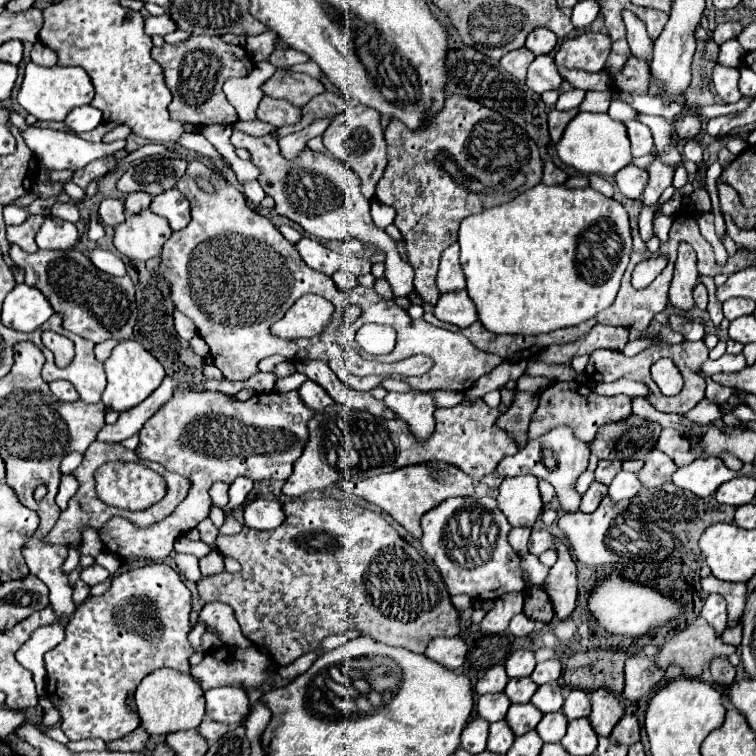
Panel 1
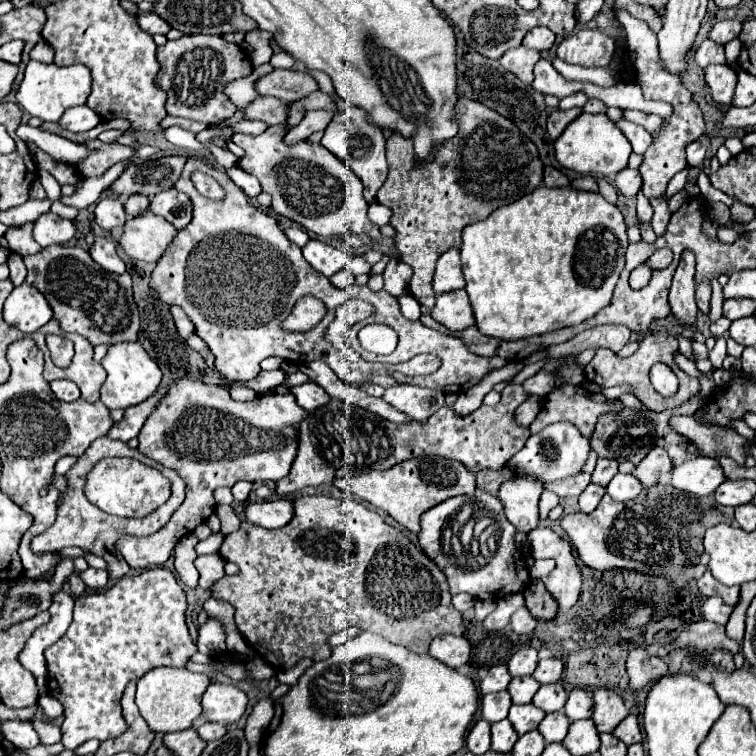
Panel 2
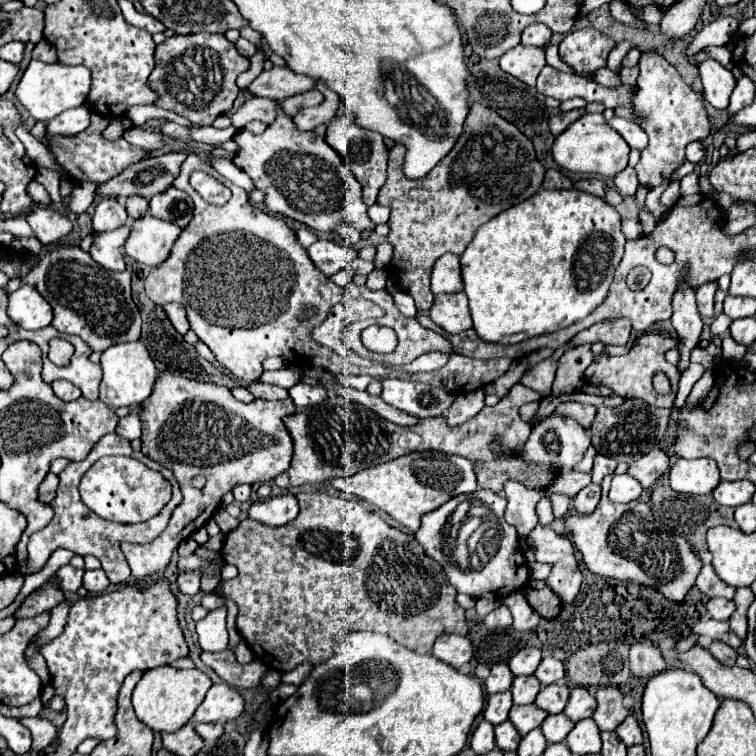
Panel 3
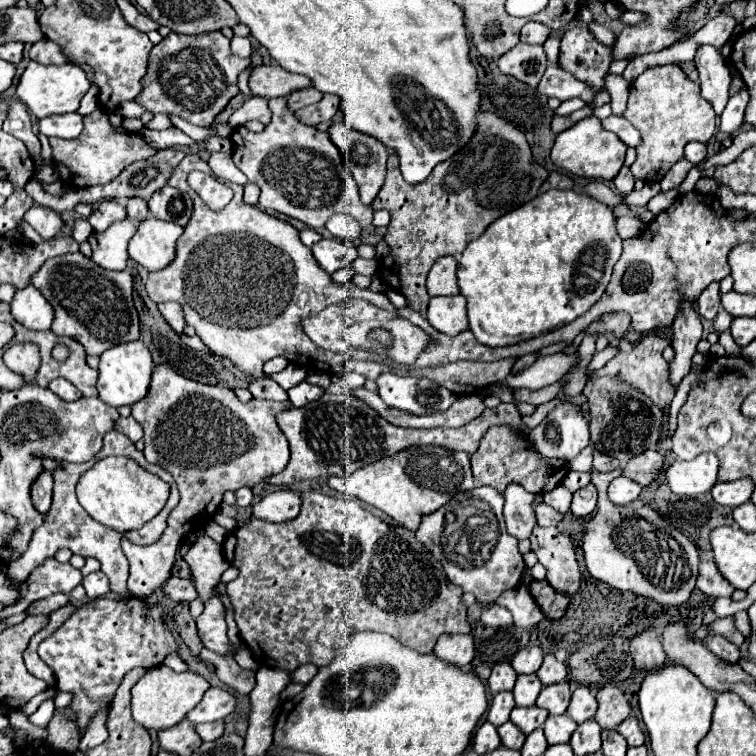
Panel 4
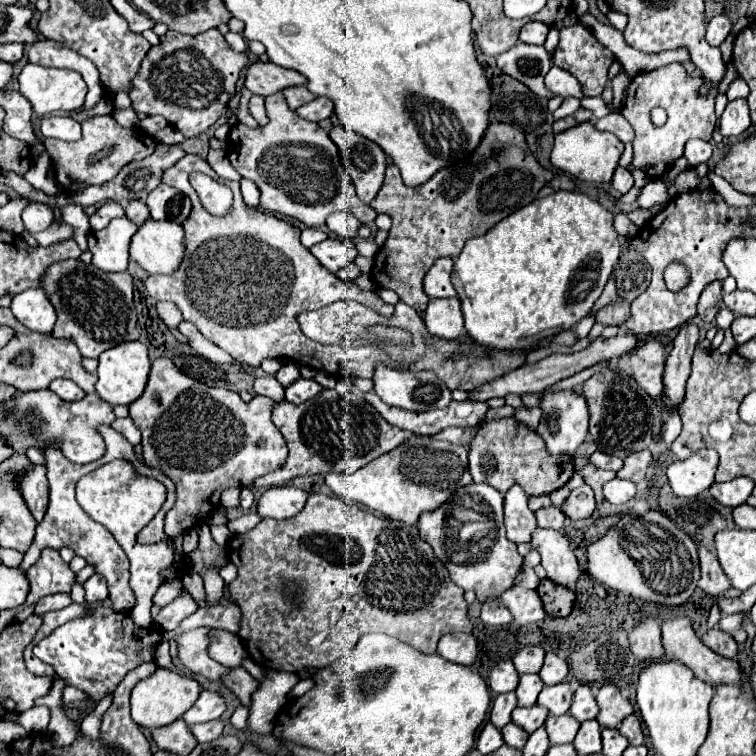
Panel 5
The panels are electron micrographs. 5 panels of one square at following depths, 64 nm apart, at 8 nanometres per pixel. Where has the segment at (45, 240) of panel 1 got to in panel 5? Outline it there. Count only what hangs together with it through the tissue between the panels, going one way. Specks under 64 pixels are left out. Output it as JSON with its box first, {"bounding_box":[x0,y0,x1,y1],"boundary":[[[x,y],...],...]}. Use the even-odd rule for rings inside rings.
{"bounding_box":[22,202,54,232],"boundary":[[[30,202],[28,208],[24,208],[24,212],[22,212],[22,220],[24,220],[24,226],[28,232],[42,232],[52,226],[54,212],[46,204]]]}

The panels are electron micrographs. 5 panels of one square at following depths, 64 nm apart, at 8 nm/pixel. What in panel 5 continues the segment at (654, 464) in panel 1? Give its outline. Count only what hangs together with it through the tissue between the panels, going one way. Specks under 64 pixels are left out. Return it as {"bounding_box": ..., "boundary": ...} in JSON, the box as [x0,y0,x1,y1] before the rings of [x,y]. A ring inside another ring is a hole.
{"bounding_box":[618,450,654,484],"boundary":[[[650,450],[636,452],[624,460],[624,466],[618,470],[618,478],[628,478],[628,480],[640,484],[646,480],[646,474],[648,474],[648,468],[652,466],[652,462],[654,462],[654,458],[652,458]]]}

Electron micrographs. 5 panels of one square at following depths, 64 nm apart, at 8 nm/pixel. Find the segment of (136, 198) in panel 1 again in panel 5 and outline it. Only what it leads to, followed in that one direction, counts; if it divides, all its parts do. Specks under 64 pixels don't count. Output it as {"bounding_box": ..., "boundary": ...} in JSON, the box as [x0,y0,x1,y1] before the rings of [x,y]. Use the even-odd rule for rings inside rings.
{"bounding_box":[126,200,150,224],"boundary":[[[130,200],[128,206],[126,206],[126,216],[134,222],[134,224],[142,224],[150,218],[150,212],[148,212],[148,206],[142,202],[142,200]]]}

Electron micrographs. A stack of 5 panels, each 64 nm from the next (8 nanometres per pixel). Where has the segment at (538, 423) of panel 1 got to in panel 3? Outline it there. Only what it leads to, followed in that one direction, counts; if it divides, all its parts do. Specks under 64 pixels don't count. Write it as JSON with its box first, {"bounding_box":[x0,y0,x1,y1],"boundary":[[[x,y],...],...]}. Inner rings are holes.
{"bounding_box":[550,402,596,430],"boundary":[[[562,402],[550,416],[572,416],[582,428],[590,430],[592,420],[596,418],[596,406],[588,406],[580,402]]]}

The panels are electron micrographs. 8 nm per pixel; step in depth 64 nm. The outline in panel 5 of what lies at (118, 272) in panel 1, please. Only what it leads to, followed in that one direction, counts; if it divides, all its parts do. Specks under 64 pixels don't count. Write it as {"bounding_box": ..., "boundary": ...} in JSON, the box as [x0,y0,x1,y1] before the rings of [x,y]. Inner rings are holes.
{"bounding_box":[88,218,138,272],"boundary":[[[116,218],[108,228],[88,236],[92,264],[104,272],[124,272],[128,268],[128,244],[138,226],[124,218]]]}

